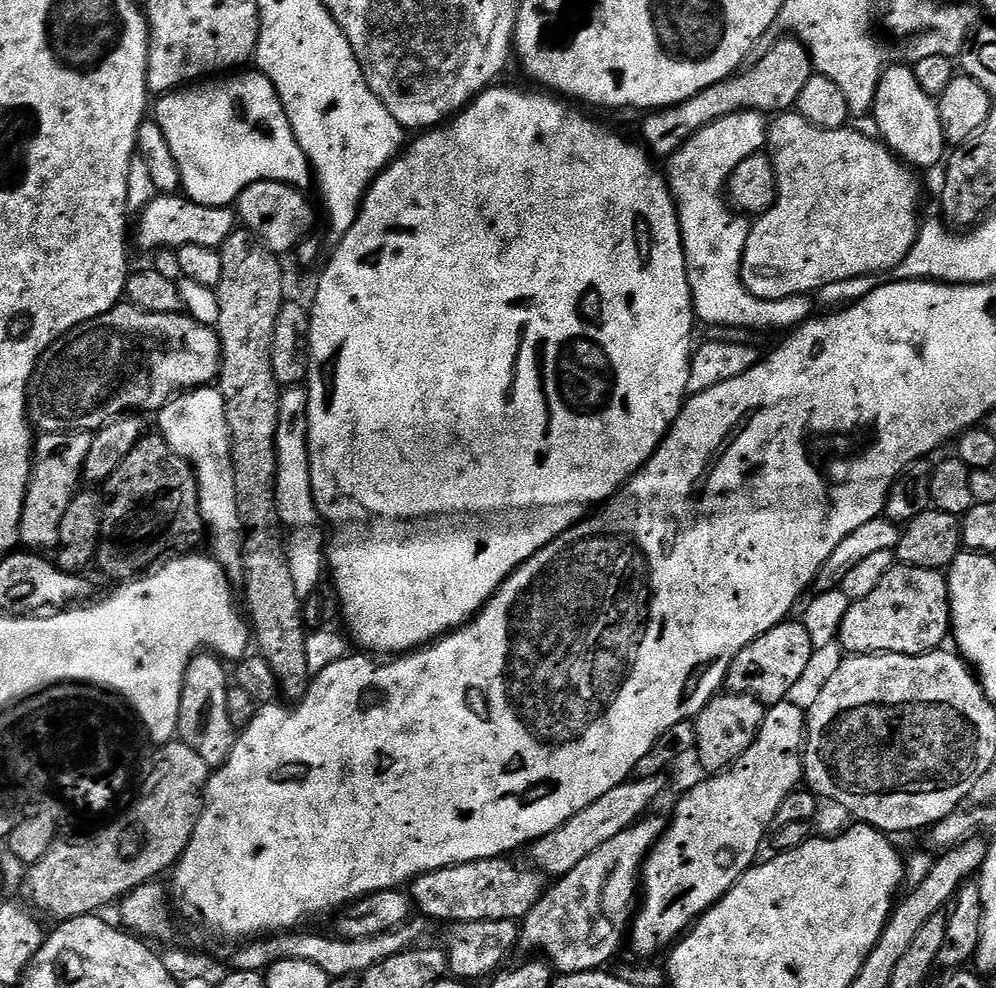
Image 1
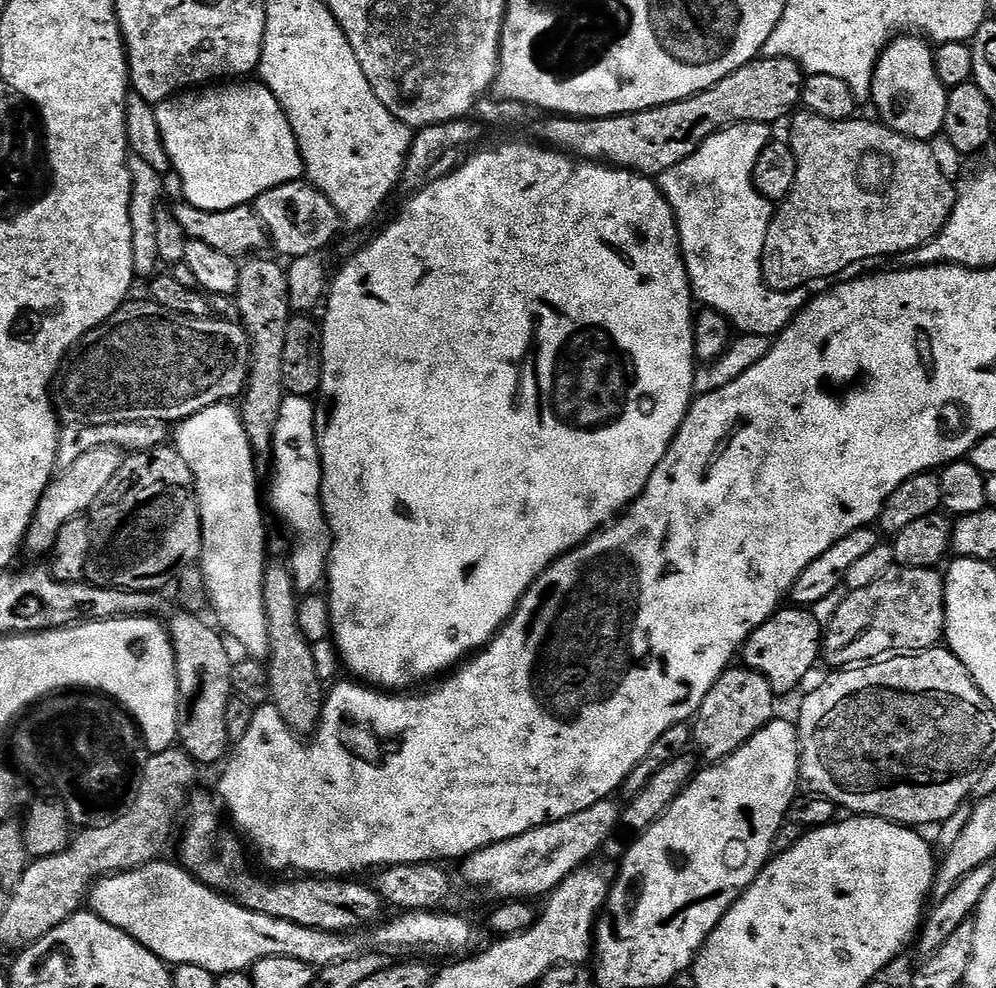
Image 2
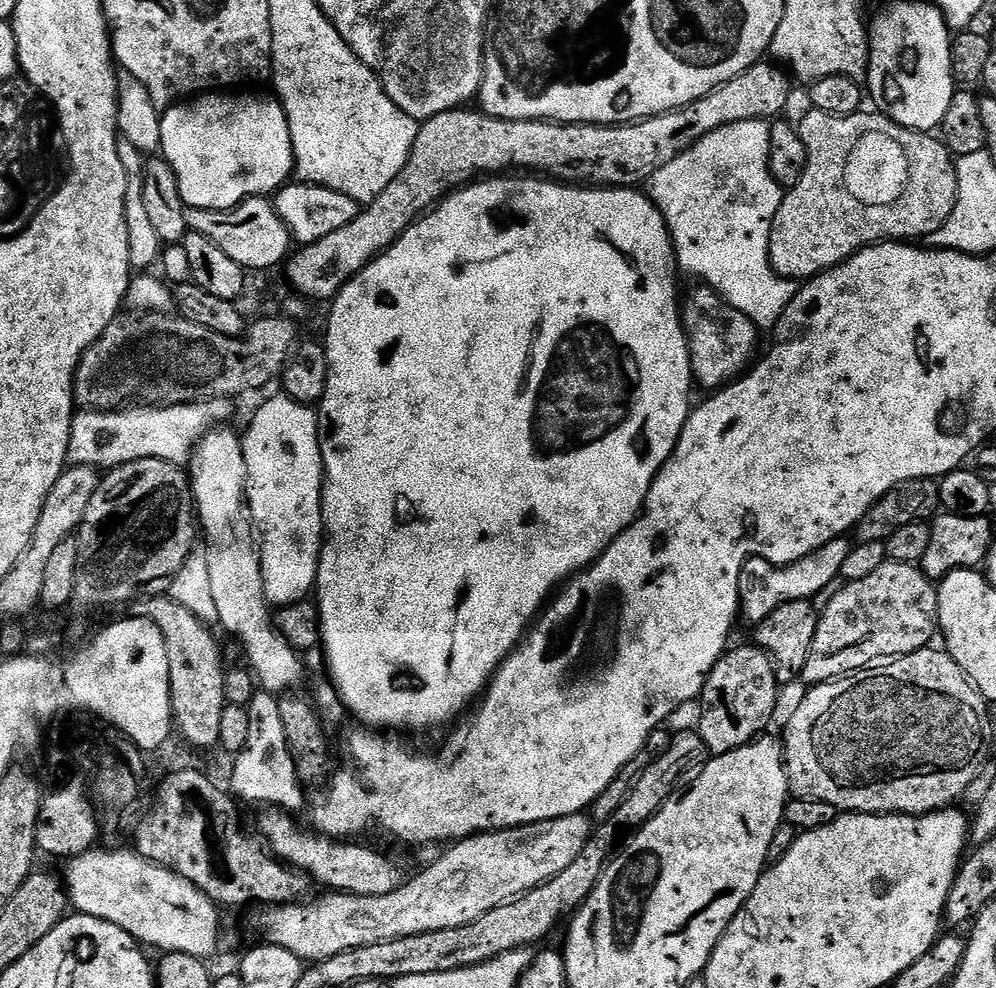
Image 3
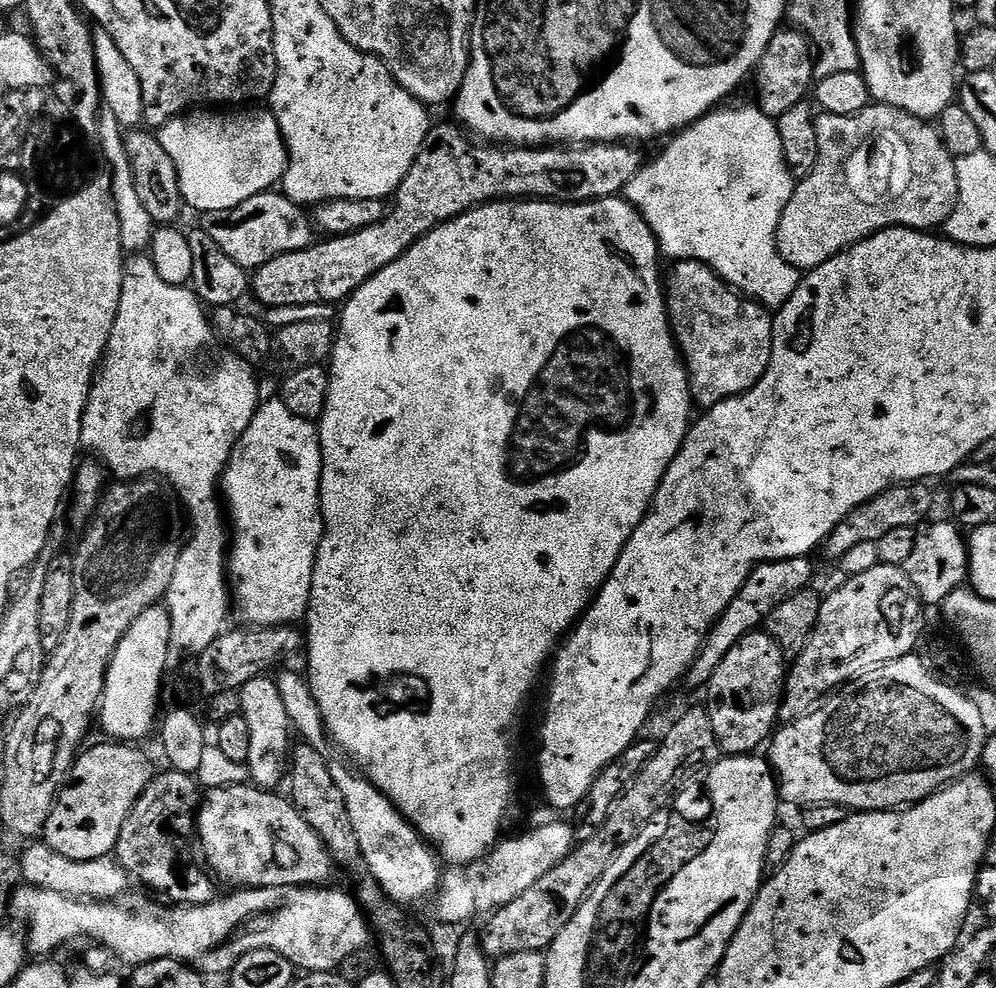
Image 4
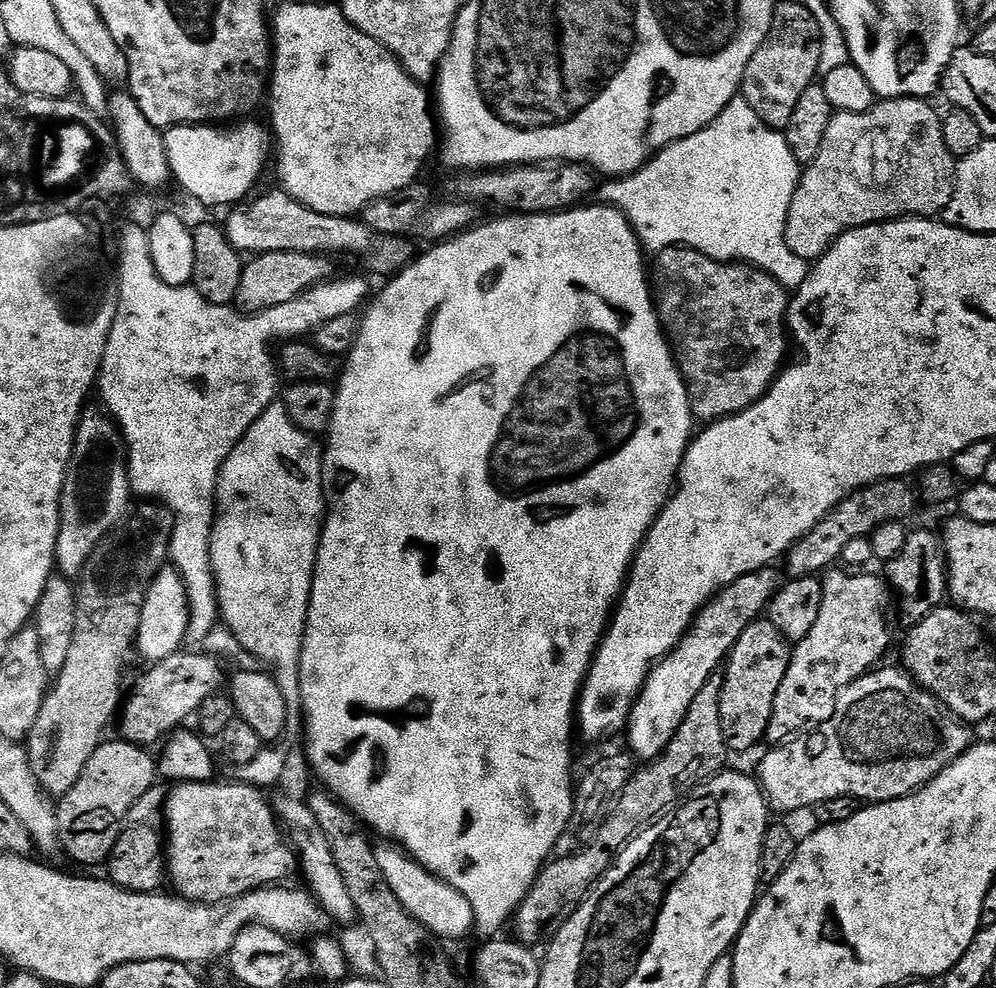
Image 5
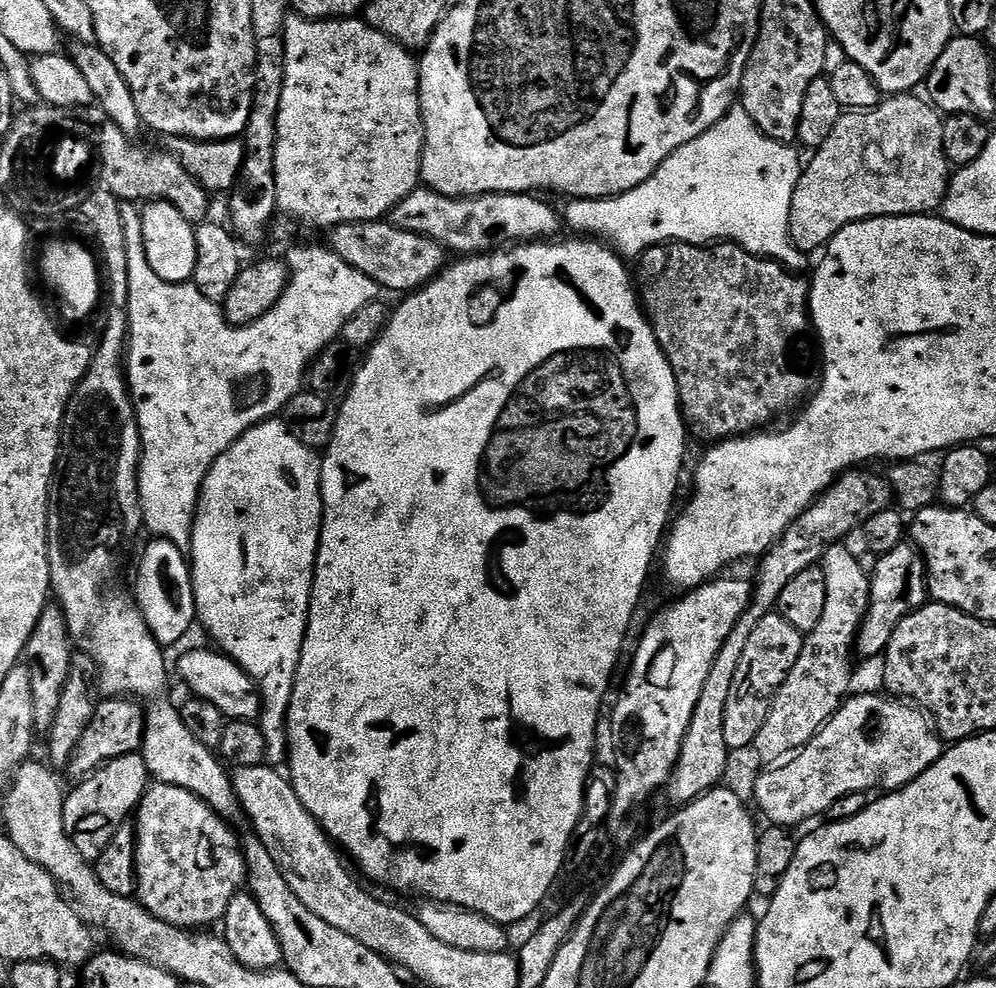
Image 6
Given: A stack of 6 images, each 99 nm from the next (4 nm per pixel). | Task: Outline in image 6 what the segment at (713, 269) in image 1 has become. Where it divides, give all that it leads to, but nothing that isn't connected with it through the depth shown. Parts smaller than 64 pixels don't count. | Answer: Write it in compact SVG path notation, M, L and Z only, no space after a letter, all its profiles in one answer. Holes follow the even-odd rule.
M733 106L729 108L728 113L717 124L710 126L710 130L706 130L698 138L694 138L694 142L686 142L686 146L674 150L674 154L670 154L670 158L666 158L666 162L662 162L662 166L658 166L658 170L654 170L654 174L650 174L650 178L646 178L646 182L642 182L642 186L634 186L634 190L626 190L626 194L621 196L607 196L597 200L591 200L590 198L582 198L581 200L575 198L569 199L565 203L568 205L562 208L562 220L567 227L569 224L576 231L573 233L583 234L588 238L595 238L597 241L611 246L624 258L629 258L628 256L638 258L648 248L669 242L698 244L701 246L711 246L717 242L727 242L729 244L737 244L738 247L745 248L750 254L763 256L766 260L777 260L783 268L800 274L805 271L803 268L807 266L809 257L797 250L788 233L788 227L790 226L790 202L794 198L794 190L798 186L802 171L802 159L800 160L799 154L794 149L795 147L779 144L777 140L771 140L769 136L762 134L762 130L758 130L758 126L754 126L750 114L746 114L744 108Z

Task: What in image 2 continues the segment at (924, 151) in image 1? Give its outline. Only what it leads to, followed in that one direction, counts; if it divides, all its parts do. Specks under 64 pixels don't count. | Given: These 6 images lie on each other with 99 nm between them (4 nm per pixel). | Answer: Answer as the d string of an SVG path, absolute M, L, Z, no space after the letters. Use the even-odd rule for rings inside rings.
M916 34L897 36L880 55L872 75L871 103L880 111L879 119L904 136L928 142L931 136L943 133L947 101L948 89L934 70L929 41Z

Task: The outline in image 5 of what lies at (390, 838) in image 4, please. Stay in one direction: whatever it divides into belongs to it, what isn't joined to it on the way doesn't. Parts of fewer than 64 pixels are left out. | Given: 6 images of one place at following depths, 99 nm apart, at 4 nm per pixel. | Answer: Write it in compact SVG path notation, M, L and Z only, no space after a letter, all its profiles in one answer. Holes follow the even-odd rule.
M381 843L376 848L378 866L382 866L382 874L386 874L386 882L390 882L390 890L402 902L402 906L433 937L441 936L444 940L464 940L473 935L476 927L472 901L462 898L454 886L442 882L434 874L426 871L417 860L413 860L407 852L391 843Z

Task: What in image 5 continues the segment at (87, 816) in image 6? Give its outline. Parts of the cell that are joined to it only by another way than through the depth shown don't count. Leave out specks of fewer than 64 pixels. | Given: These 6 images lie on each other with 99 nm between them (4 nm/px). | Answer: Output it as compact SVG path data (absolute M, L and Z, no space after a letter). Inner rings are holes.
M123 738L115 739L101 743L100 747L94 750L90 762L86 762L86 770L82 770L82 778L78 778L71 790L58 800L56 817L61 849L66 856L68 852L69 858L80 864L103 865L107 861L108 855L118 842L124 821L127 820L134 802L138 802L138 798L142 798L142 794L146 794L146 790L150 790L158 780L158 764L154 756L148 753L151 751L145 750L141 745L130 744Z

